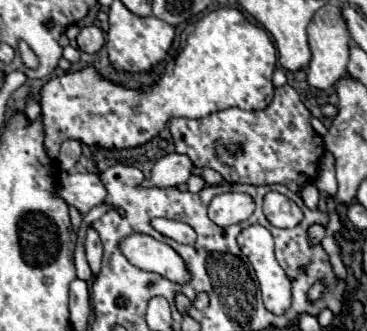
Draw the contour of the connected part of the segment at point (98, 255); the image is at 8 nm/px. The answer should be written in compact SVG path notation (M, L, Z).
M92 227L86 231L84 249L86 249L86 259L88 259L88 265L90 265L92 273L98 275L100 273L100 261L102 261L102 241Z

